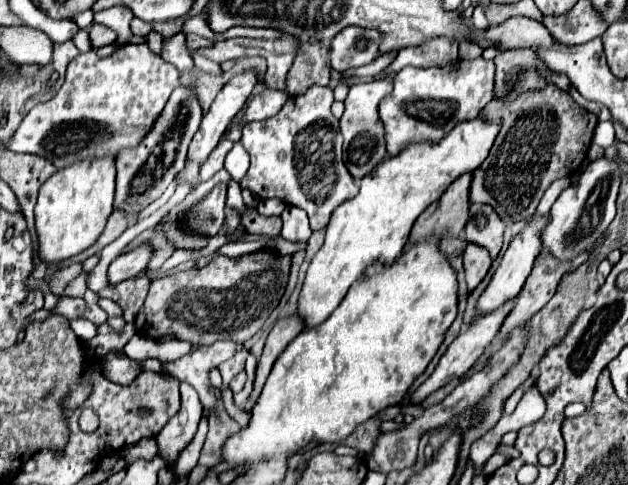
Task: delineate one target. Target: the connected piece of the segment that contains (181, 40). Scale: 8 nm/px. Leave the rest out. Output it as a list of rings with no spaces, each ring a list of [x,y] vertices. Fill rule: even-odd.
[[[176,34],[172,38],[166,38],[162,42],[162,48],[164,48],[162,58],[168,64],[176,66],[178,70],[192,70],[192,58],[188,54],[188,46],[186,46],[184,34]]]

